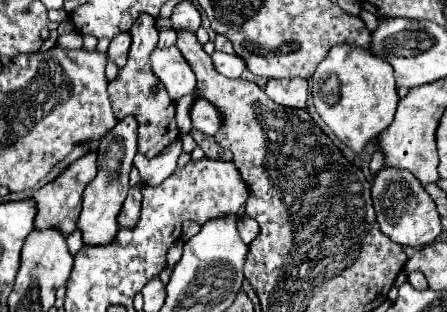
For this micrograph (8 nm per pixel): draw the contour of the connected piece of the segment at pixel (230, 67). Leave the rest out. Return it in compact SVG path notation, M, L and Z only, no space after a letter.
M213 52L213 64L217 72L221 72L227 78L239 78L247 64L243 64L243 58L237 54L223 54L223 52Z

